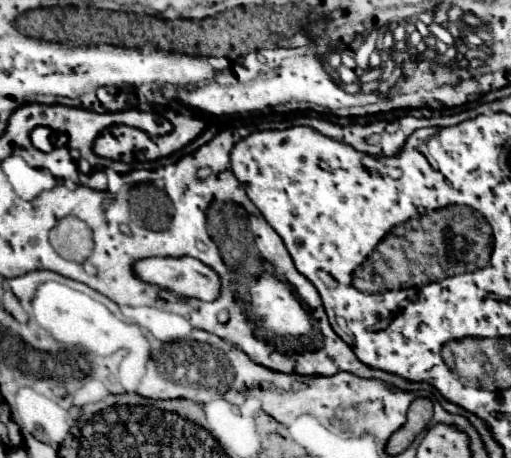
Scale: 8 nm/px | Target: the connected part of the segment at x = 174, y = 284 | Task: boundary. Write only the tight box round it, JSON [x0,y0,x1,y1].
[134,256,220,300]

